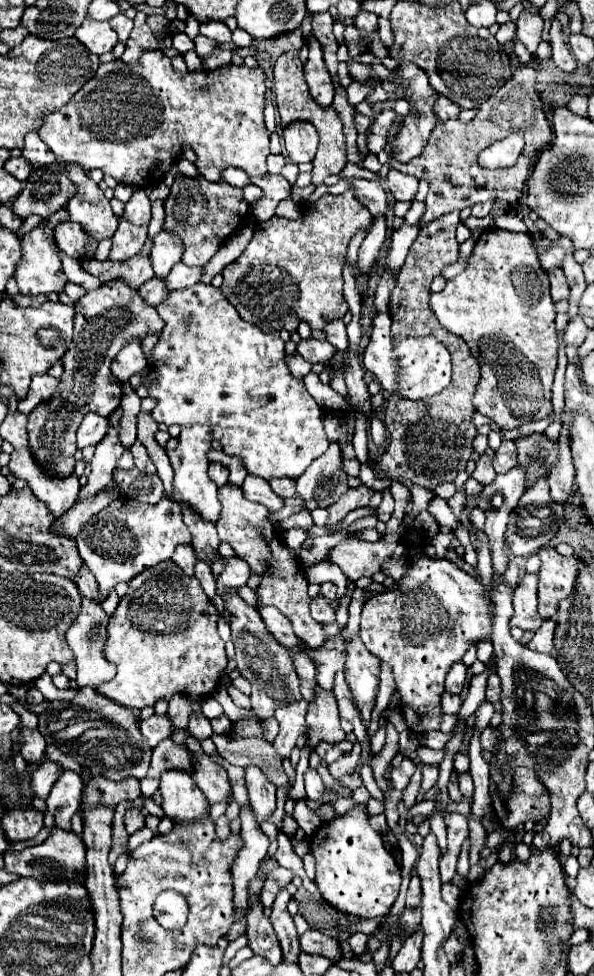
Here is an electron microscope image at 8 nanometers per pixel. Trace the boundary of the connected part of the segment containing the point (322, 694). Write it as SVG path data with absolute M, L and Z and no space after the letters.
M317 687L317 697L309 705L307 713L307 733L309 733L309 753L315 753L319 741L337 744L345 740L341 729L341 717L337 711L337 701L331 693Z

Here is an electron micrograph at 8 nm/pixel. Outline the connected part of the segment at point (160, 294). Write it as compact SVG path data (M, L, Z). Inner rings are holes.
M153 277L153 279L145 281L139 287L139 293L153 307L159 305L159 301L165 301L169 297L169 289L167 289L167 285L163 285L163 279L161 277Z

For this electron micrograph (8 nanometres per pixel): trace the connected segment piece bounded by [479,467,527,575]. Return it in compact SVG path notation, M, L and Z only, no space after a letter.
M515 467L505 475L497 475L491 485L487 485L481 493L479 507L487 511L487 521L483 531L489 537L489 549L493 557L493 571L503 575L509 563L509 557L503 549L503 533L507 531L509 513L515 509L519 499L525 493L527 469Z

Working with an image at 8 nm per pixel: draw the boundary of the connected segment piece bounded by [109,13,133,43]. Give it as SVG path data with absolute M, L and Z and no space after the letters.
M119 13L119 15L117 15L117 17L113 17L109 23L111 23L111 27L117 31L119 41L121 41L121 43L125 43L125 41L129 39L131 29L133 29L133 19L129 19L127 15Z

